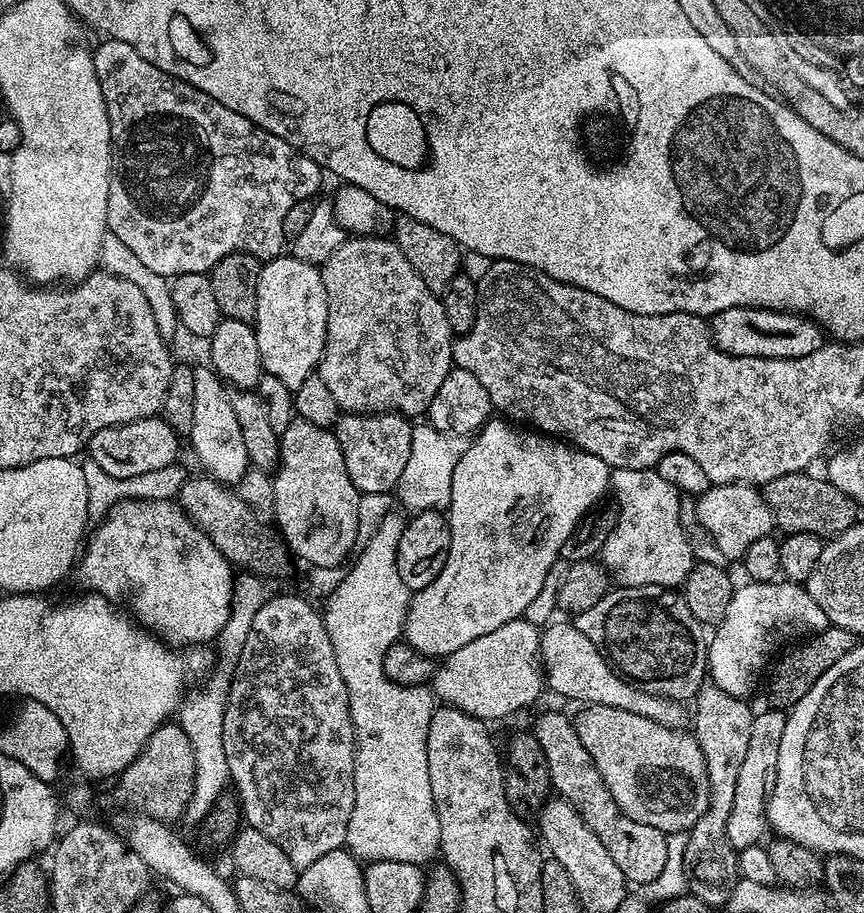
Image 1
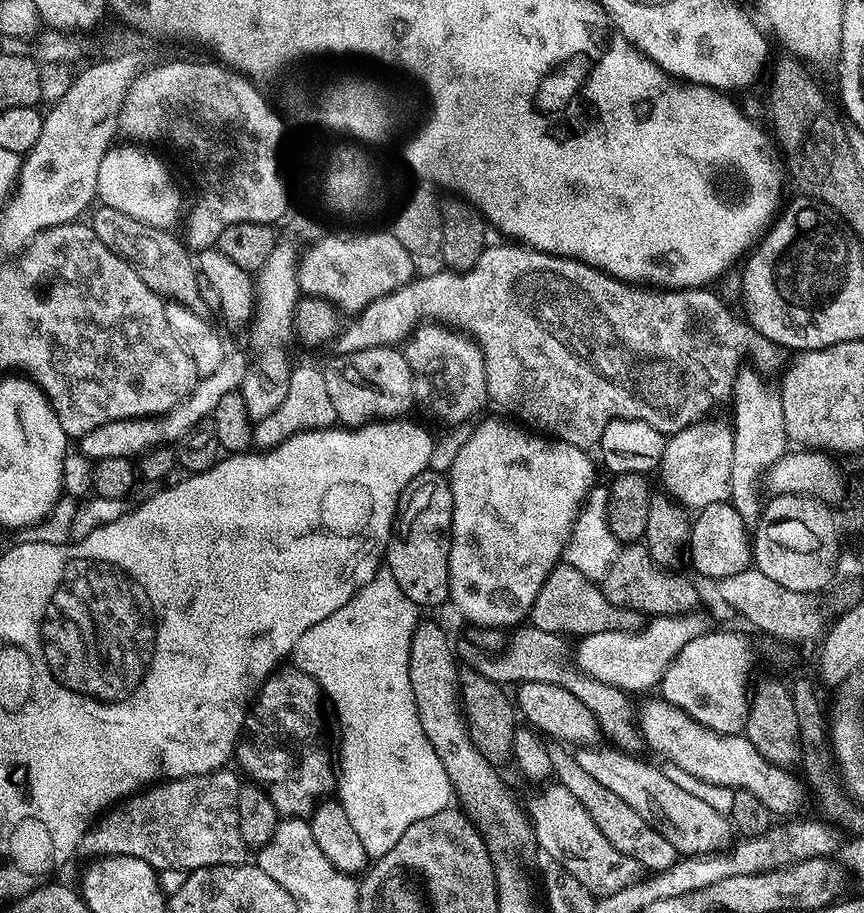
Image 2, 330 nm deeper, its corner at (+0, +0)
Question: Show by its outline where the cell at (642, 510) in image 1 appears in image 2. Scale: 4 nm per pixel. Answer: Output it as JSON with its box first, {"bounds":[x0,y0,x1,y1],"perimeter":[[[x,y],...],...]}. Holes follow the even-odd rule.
{"bounds":[659,418,734,510],"perimeter":[[[705,418],[683,428],[680,432],[671,433],[667,437],[664,453],[660,459],[659,475],[664,476],[667,491],[675,497],[680,504],[689,510],[699,510],[711,504],[725,503],[730,497],[730,466],[734,458],[734,434],[732,425],[727,419],[712,420]]]}

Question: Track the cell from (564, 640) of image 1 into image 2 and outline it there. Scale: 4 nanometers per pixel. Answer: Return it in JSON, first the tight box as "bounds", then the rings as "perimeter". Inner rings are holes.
{"bounds":[640,702,805,818],"perimeter":[[[664,702],[650,709],[645,716],[643,713],[640,724],[647,747],[661,752],[667,763],[686,770],[688,774],[694,774],[696,778],[702,778],[704,782],[733,790],[745,788],[762,802],[762,806],[766,806],[766,810],[772,812],[773,817],[792,818],[803,813],[800,811],[804,808],[805,781],[797,773],[796,777],[795,771],[762,758],[762,754],[758,754],[747,736],[721,736],[717,732],[707,731]]]}

